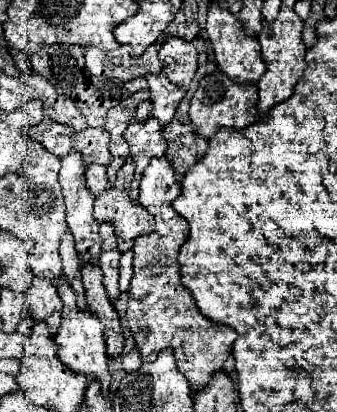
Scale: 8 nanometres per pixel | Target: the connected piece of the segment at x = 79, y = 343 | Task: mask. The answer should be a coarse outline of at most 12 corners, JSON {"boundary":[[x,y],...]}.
{"boundary":[[64,275],[56,335],[58,357],[76,373],[94,375],[110,395],[104,325],[76,307]]}

